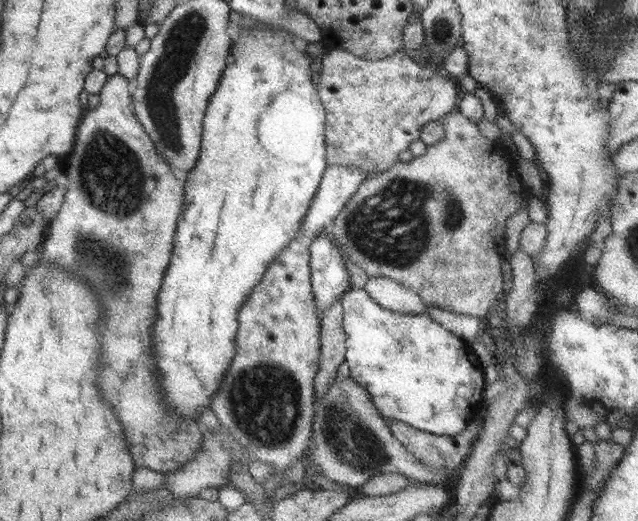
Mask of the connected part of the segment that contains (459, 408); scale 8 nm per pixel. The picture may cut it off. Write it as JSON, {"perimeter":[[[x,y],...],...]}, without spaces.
{"perimeter":[[[351,289],[342,295],[343,329],[346,333],[345,360],[351,377],[369,394],[384,416],[433,435],[460,434],[482,411],[486,382],[483,367],[468,341],[452,334],[430,315],[392,312],[376,304],[364,289]]]}

